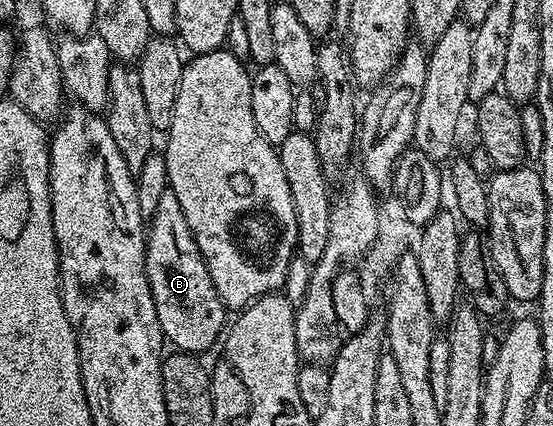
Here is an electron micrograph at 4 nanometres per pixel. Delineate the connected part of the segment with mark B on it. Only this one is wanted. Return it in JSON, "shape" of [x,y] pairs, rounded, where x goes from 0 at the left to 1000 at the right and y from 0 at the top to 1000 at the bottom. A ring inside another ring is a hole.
{"shape":[[[307,444],[286,474],[282,498],[269,516],[262,559],[266,657],[277,688],[284,754],[295,775],[297,798],[331,829],[374,824],[389,803],[391,812],[405,784],[414,730],[385,669],[385,650],[378,650],[374,610],[363,603],[356,566],[335,519],[335,500],[327,500],[327,481],[320,481],[320,462]]]}

